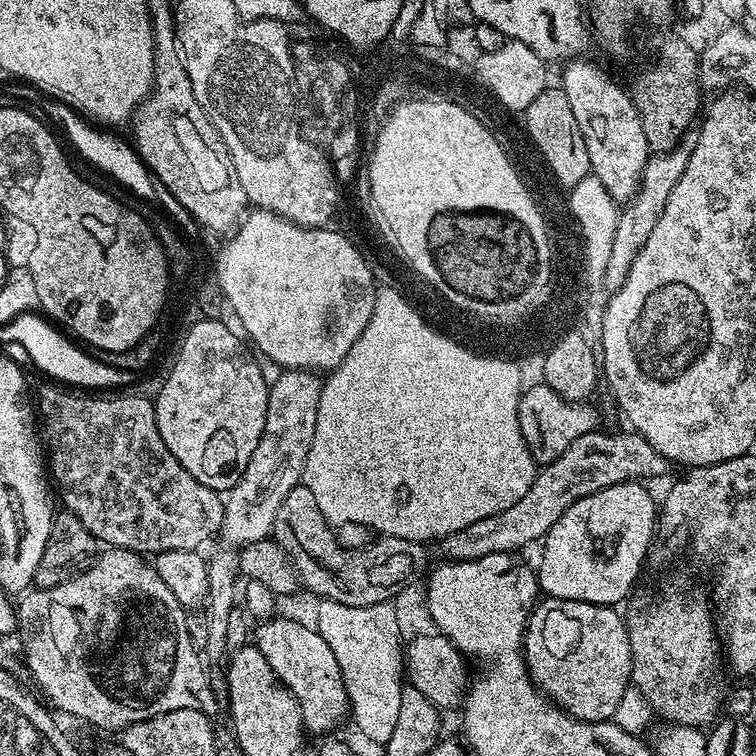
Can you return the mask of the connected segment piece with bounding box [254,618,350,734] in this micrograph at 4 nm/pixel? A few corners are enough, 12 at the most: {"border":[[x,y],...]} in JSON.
{"border":[[268,618],[256,649],[309,733],[350,716],[338,658],[315,628]]}

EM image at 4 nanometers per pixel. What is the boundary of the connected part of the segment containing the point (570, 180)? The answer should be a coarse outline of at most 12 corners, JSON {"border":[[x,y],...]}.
{"border":[[563,87],[522,113],[552,176],[571,190],[590,175],[586,138]]}

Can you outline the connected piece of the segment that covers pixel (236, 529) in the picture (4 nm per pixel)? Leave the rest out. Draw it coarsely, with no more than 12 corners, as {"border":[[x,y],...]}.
{"border":[[285,369],[266,426],[228,489],[228,548],[267,540],[301,483],[323,381]]}

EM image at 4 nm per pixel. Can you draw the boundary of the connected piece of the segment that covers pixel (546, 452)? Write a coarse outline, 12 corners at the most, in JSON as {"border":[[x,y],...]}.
{"border":[[537,382],[523,389],[518,424],[530,454],[554,462],[597,431],[591,403]]}

